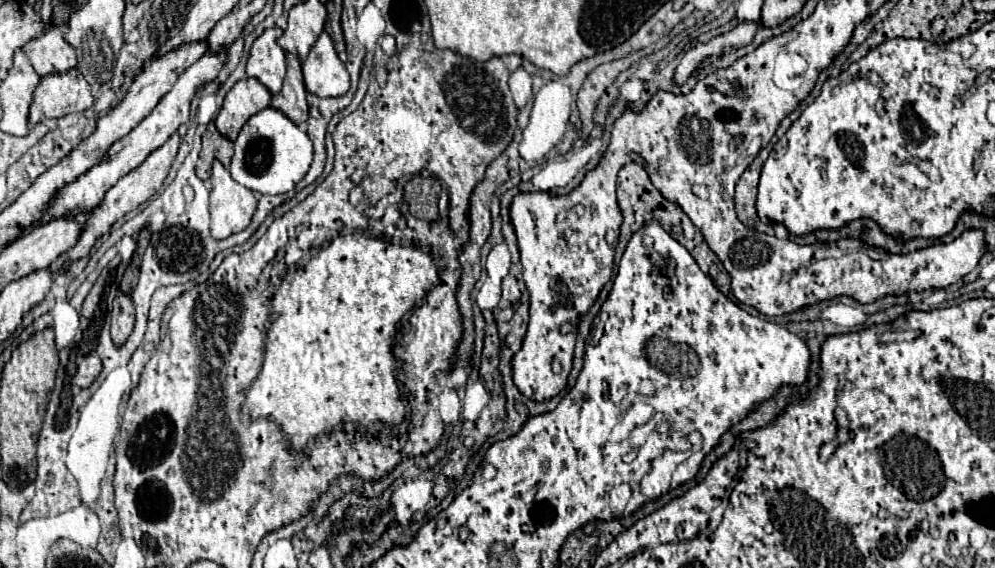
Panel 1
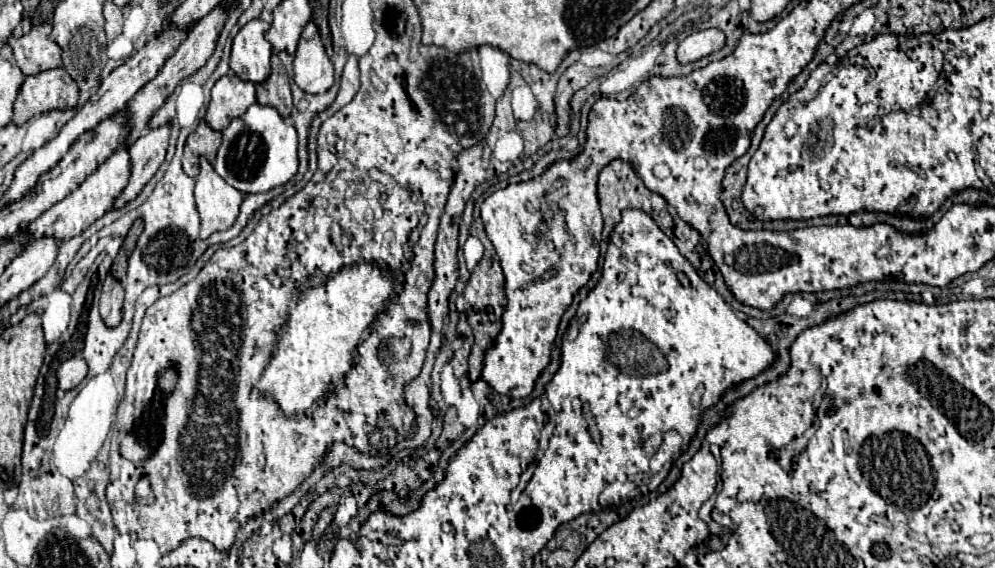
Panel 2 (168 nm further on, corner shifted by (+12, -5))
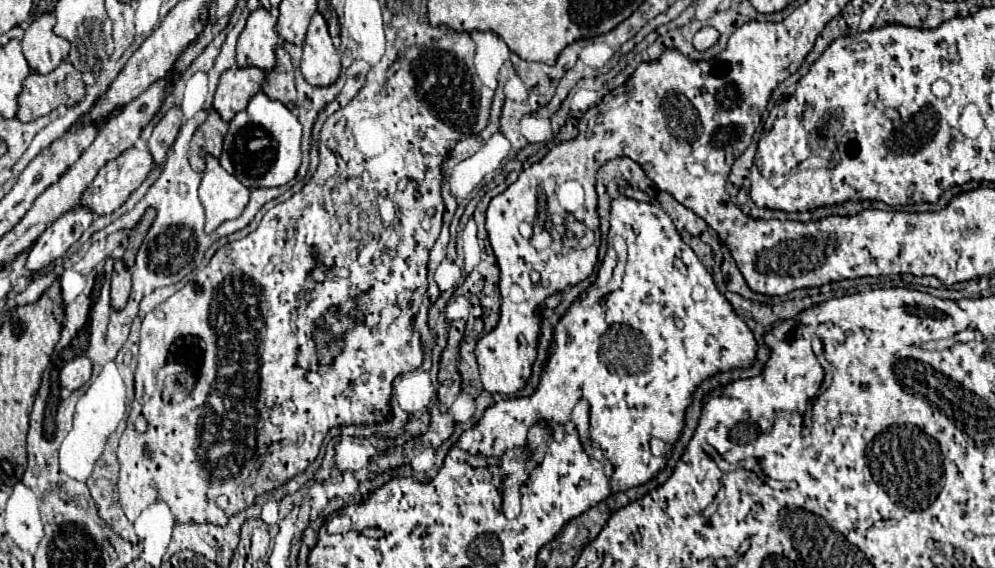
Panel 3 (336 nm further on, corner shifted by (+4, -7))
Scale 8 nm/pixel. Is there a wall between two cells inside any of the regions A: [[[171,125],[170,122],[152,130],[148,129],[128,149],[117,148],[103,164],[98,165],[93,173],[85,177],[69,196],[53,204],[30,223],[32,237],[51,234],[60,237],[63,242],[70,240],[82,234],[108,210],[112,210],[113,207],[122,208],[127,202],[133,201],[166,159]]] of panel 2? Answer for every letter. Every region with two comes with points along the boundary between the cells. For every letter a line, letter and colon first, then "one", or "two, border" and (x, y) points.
A: two, border (128, 149), (131, 162), (130, 175), (128, 182), (114, 200), (114, 206)

